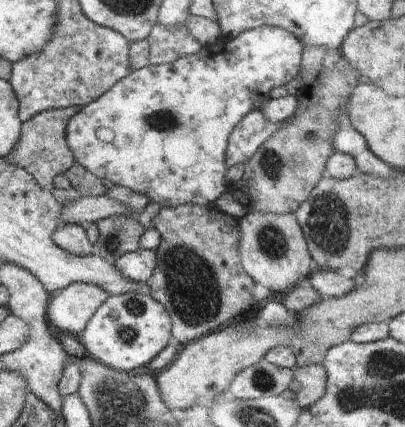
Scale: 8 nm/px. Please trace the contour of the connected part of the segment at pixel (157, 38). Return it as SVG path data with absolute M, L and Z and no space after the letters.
M156 23L147 38L151 44L149 64L163 65L179 58L196 54L203 46L188 32L185 24L178 28L168 28Z

